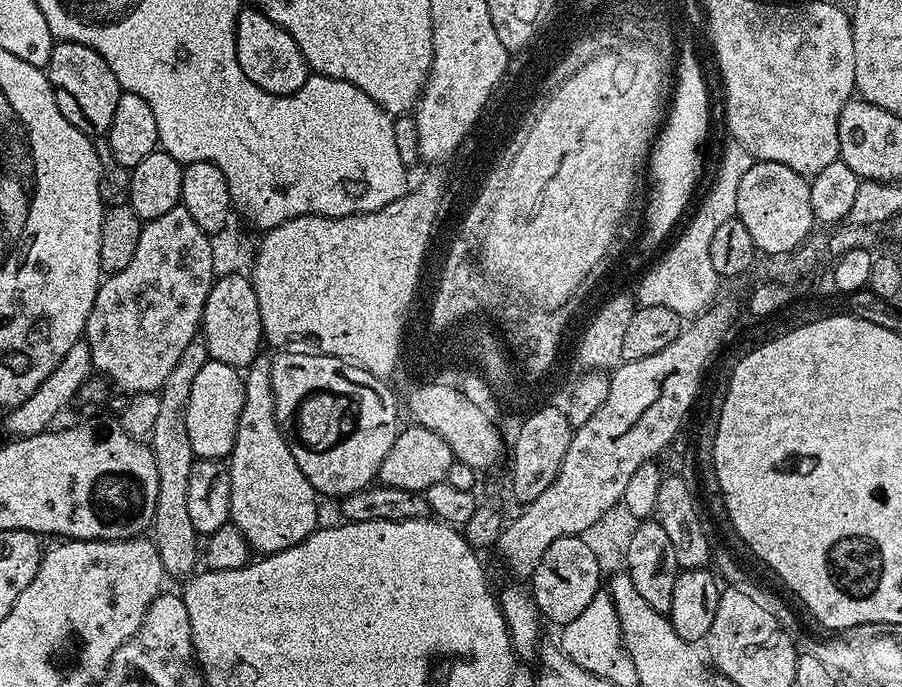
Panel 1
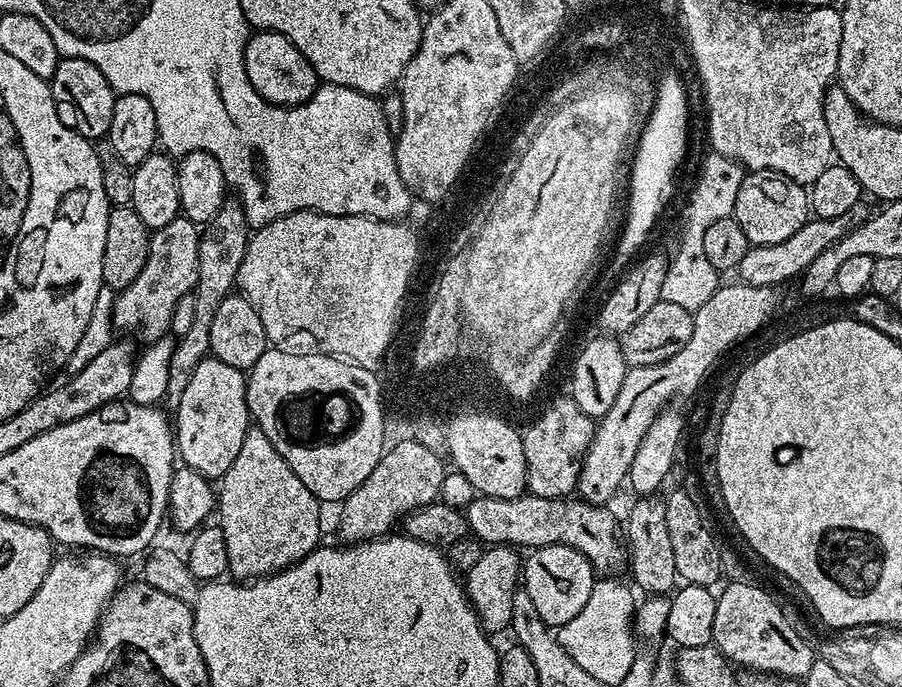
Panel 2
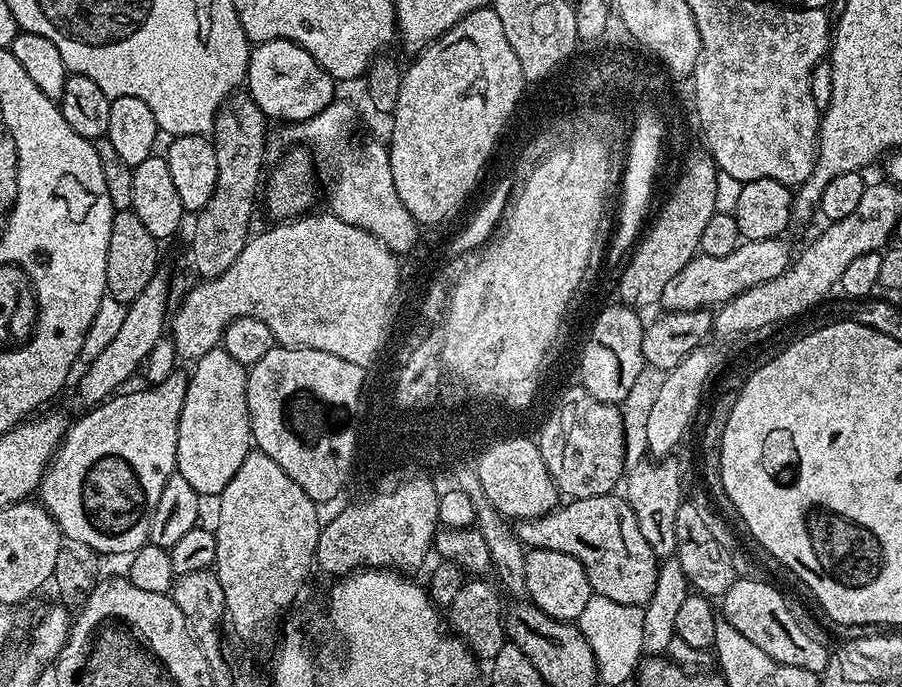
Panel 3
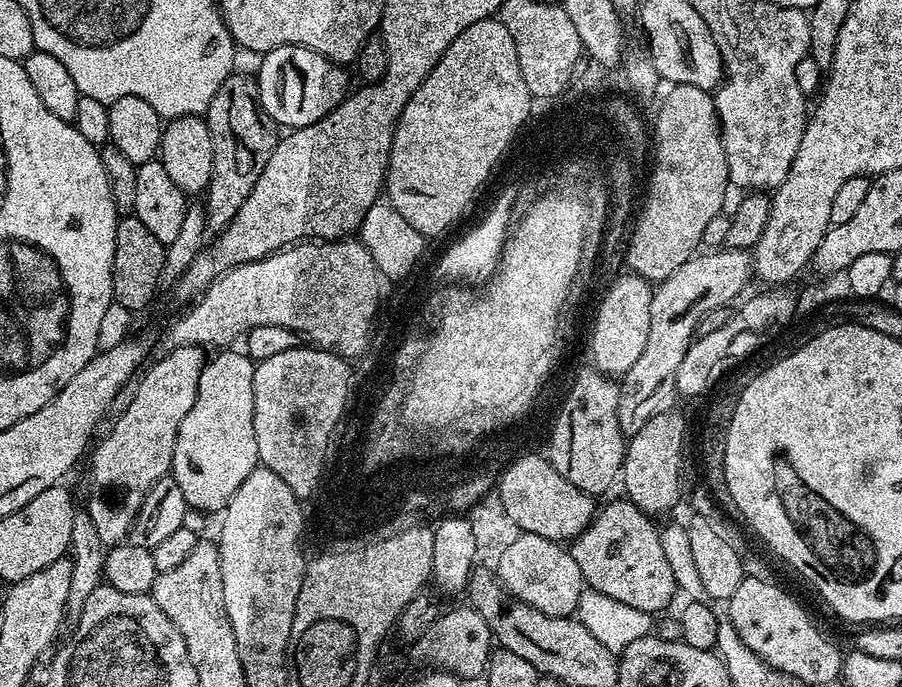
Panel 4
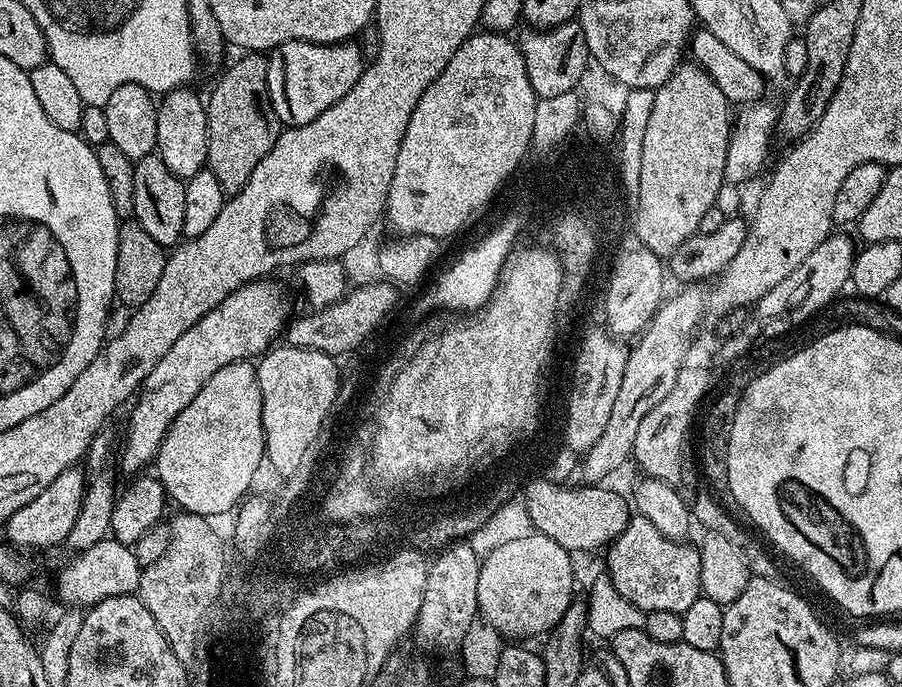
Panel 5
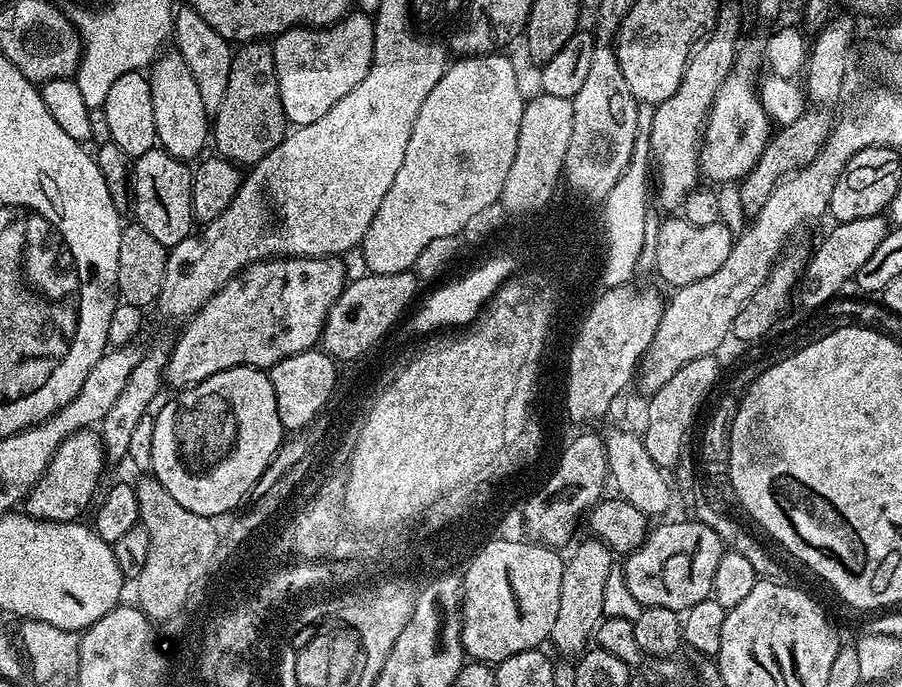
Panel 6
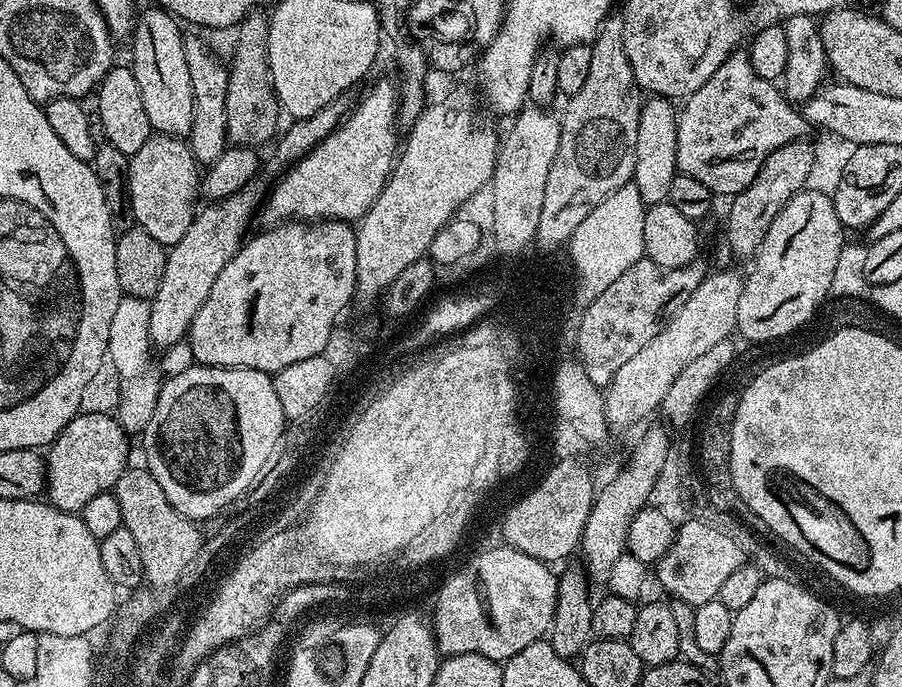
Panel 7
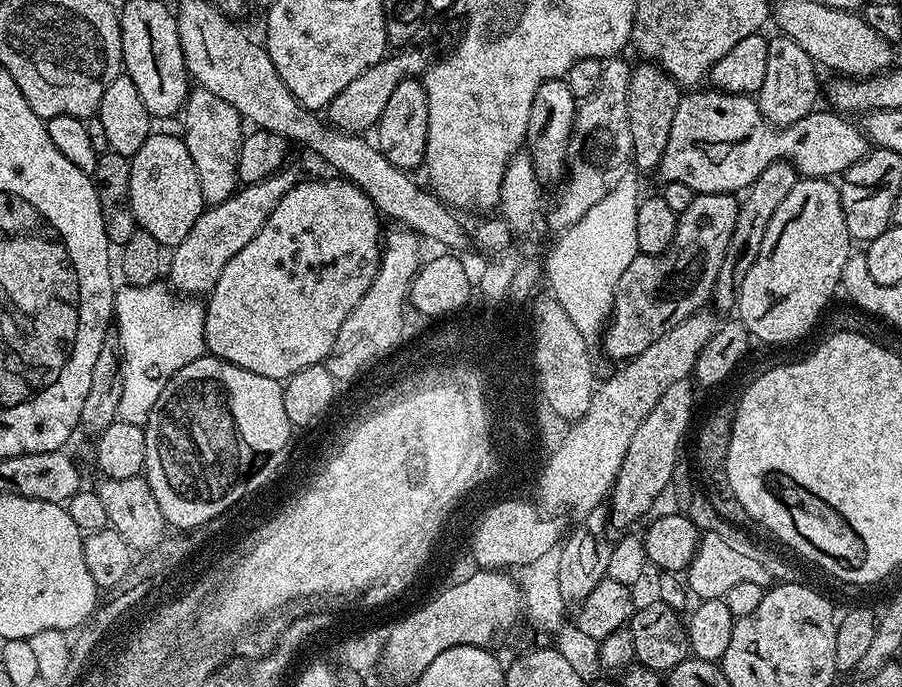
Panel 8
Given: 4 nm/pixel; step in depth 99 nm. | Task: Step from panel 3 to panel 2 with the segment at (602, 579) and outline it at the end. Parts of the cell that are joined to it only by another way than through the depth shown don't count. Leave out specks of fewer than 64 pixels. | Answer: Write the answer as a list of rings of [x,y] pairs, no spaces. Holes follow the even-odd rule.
[[[531,494],[516,499],[480,496],[471,500],[463,513],[469,533],[485,546],[515,546],[520,550],[531,550],[565,544],[581,552],[596,570],[612,568],[626,560],[626,548],[621,533],[620,536],[616,533],[618,521],[614,514],[607,506],[589,504],[583,498],[547,500]]]

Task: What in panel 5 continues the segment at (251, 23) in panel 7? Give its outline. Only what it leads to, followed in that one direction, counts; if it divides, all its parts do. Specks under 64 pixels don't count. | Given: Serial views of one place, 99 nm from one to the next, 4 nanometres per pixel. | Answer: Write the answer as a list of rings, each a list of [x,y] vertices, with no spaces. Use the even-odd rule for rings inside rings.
[[[250,52],[241,55],[241,57],[241,60],[236,60],[229,66],[228,72],[221,74],[220,81],[212,88],[212,93],[206,96],[206,107],[208,110],[208,162],[206,167],[212,171],[214,178],[218,178],[218,182],[223,186],[225,193],[228,194],[240,191],[242,186],[246,186],[246,182],[250,182],[250,174],[254,174],[254,166],[258,166],[258,162],[262,162],[262,158],[266,158],[266,154],[270,154],[274,142],[278,142],[282,131],[278,114],[274,114],[274,106],[268,97],[268,56],[258,52]]]

